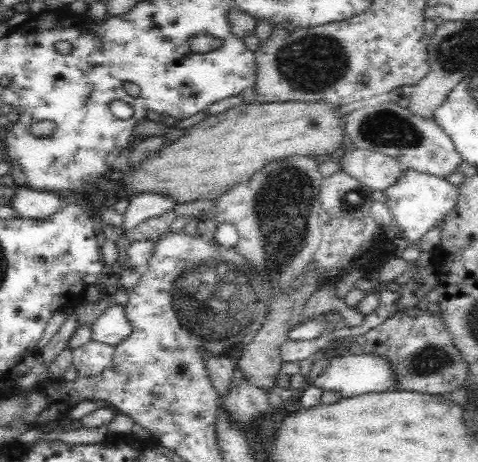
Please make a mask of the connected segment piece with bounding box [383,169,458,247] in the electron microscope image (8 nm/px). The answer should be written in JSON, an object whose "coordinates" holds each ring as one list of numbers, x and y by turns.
{"coordinates":[[410,169,405,170,405,174,396,185,390,186,383,192,385,196,383,203,386,204,395,222,394,226,400,230,399,237,411,242,412,247,416,247,418,240,434,226,437,220,444,218,458,198,456,186,449,184,444,178]]}

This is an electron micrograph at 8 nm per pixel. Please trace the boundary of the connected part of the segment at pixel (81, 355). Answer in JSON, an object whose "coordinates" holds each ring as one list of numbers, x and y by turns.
{"coordinates":[[91,340,71,351,72,364,78,375,95,376,112,366,115,347]]}

